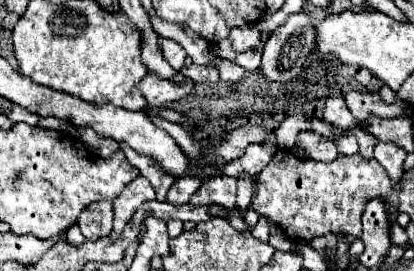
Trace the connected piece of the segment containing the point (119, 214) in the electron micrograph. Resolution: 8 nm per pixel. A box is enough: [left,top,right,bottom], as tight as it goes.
[109,177,156,241]

